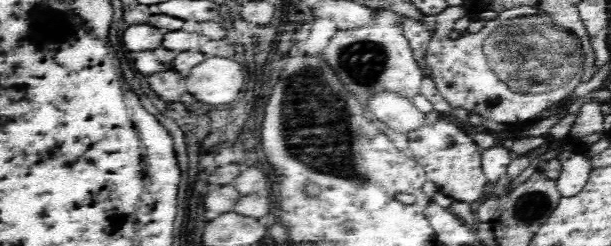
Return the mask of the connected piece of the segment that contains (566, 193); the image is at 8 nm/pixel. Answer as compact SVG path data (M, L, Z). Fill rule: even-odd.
M582 149L568 151L558 157L562 163L562 173L556 179L556 189L560 197L574 197L582 191L582 187L588 181L588 175L592 171L592 159L586 161Z

